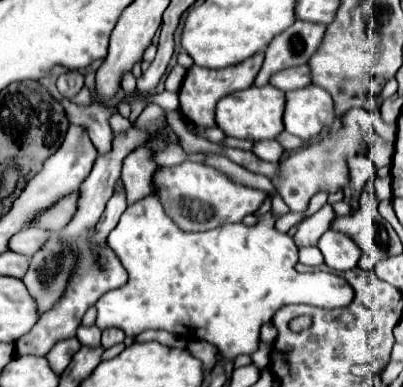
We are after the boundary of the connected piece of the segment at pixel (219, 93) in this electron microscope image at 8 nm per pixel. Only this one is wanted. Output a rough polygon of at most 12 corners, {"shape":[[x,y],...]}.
{"shape":[[263,54],[221,70],[191,66],[179,90],[183,118],[213,128],[217,102],[253,86]]}

